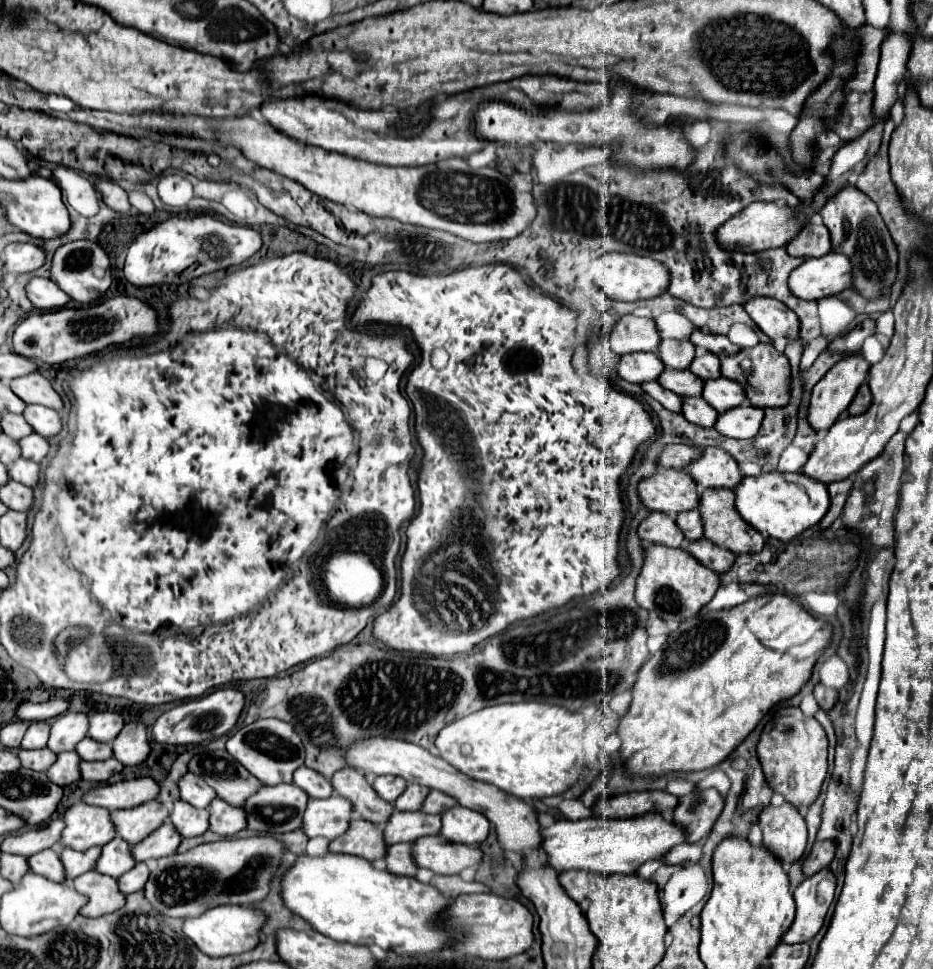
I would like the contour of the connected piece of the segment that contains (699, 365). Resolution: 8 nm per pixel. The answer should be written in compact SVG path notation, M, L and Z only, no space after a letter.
M704 354L704 356L698 356L694 358L694 362L690 364L690 372L694 372L698 378L702 380L714 380L714 378L720 378L720 358L714 356L714 354Z

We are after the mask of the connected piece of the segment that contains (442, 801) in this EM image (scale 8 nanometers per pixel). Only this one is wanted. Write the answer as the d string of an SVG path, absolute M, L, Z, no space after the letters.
M430 790L430 794L428 794L422 810L424 810L424 812L430 812L430 814L442 814L442 812L446 812L448 808L452 808L452 806L456 806L456 804L458 804L458 802L456 802L454 798L450 798L450 796L446 796L444 792Z

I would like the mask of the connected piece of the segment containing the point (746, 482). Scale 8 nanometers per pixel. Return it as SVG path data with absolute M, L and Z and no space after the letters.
M778 470L762 472L760 476L748 476L740 482L736 492L736 508L740 516L754 526L760 534L790 542L810 526L818 524L830 508L828 488L822 482L810 480L804 474L782 474Z

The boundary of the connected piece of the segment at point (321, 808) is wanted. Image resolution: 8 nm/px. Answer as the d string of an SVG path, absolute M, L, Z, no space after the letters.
M342 796L310 800L310 804L304 812L302 828L308 838L324 836L328 840L334 840L348 830L352 810L354 810L352 802Z

